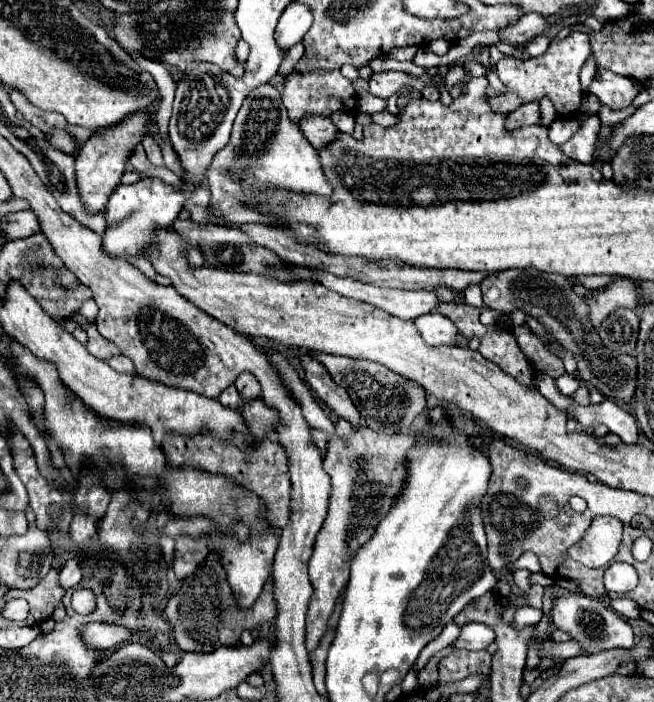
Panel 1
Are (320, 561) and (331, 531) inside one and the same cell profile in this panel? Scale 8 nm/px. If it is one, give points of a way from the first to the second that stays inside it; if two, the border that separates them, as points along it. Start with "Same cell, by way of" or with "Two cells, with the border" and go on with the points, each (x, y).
Same cell, by way of (326, 546)

